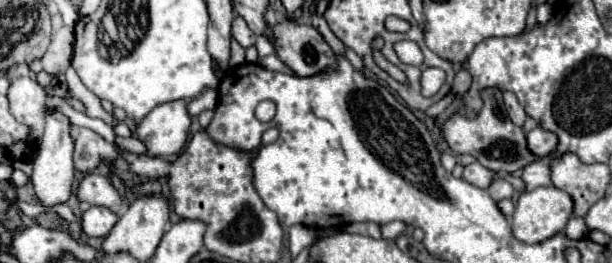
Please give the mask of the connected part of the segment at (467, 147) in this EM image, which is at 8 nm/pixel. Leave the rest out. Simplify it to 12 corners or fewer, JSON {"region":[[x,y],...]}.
{"region":[[482,91],[478,115],[452,115],[444,137],[454,153],[514,173],[538,157],[522,127],[504,115],[502,91]]}

